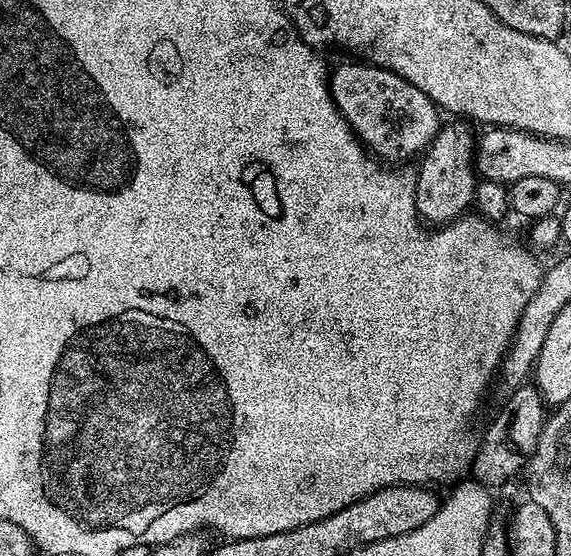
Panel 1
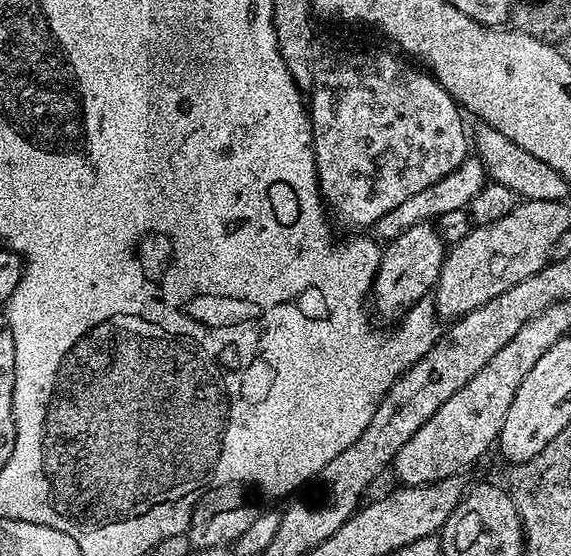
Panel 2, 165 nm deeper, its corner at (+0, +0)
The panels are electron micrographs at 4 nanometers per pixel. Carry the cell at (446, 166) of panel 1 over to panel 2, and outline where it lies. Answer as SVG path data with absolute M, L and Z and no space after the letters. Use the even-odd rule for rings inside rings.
M432 222L410 226L410 230L398 234L398 238L387 241L380 253L380 265L370 293L370 304L375 315L377 312L380 316L400 318L409 308L425 299L436 287L445 255L446 245L440 236L440 229Z

